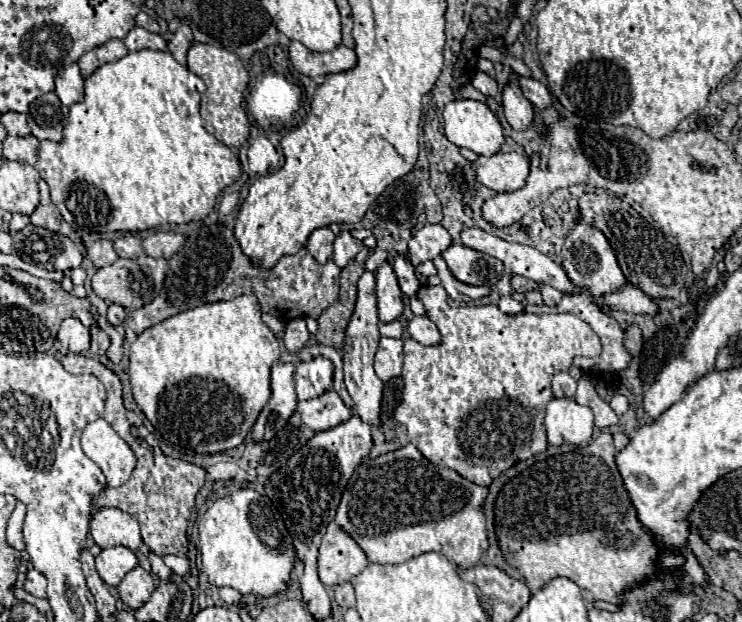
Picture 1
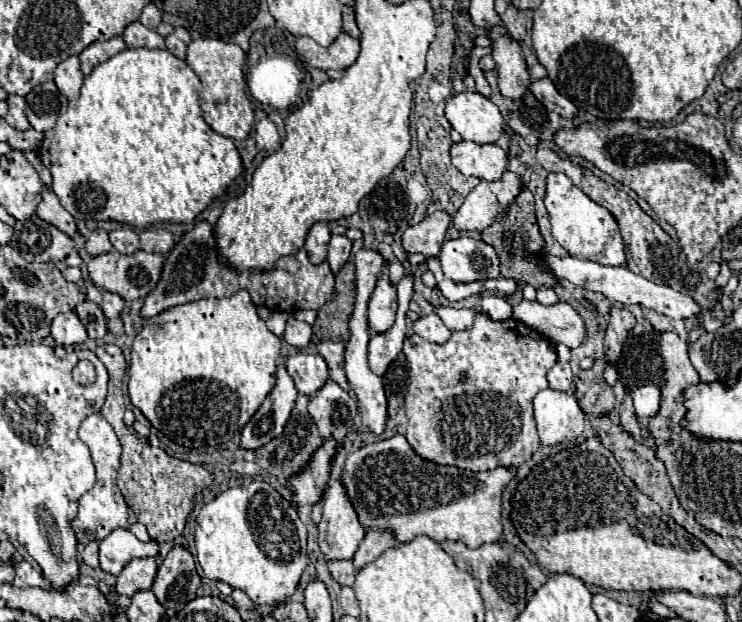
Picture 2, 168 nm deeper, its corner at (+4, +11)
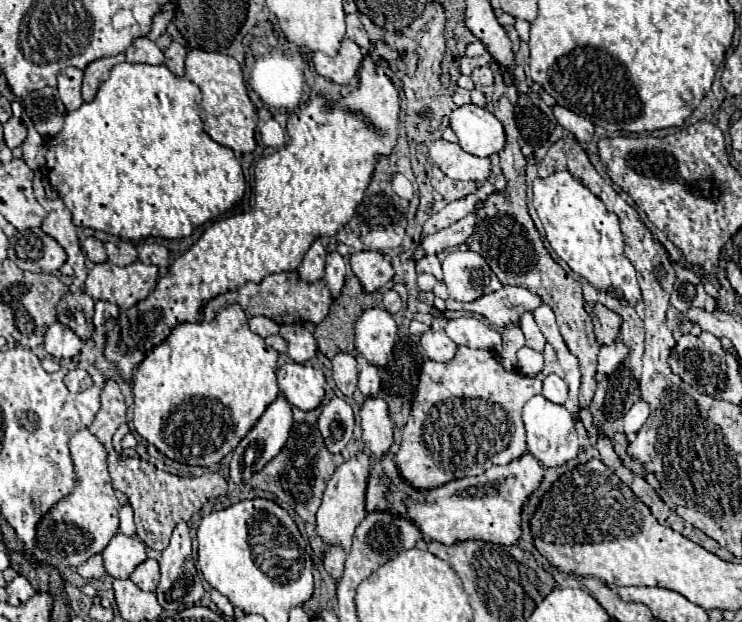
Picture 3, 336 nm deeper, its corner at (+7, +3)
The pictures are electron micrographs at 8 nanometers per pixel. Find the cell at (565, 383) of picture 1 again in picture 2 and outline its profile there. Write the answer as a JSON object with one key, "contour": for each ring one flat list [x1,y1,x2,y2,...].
{"contour":[[556,362,548,370,548,382,552,390,570,392,572,390,572,368,568,362]]}

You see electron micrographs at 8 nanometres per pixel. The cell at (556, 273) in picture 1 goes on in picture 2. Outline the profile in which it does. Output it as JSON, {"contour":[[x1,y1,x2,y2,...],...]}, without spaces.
{"contour":[[544,250,538,252,538,254,526,254,524,258,528,262,534,262,538,268,552,272,556,280,568,280,568,282,572,282,576,286,586,288,586,290,600,292,608,300,612,300,616,304,622,304,622,306,640,304,640,306,646,306,650,310,656,310,656,312,660,312,660,314,664,314,668,318,676,318,676,320,694,318,694,316,698,316,698,314,702,314,706,310,706,308,698,306,690,296,680,294,680,292,672,290,666,284,662,284,662,286,660,284,654,284,654,282,646,280,644,276,630,272,626,266,612,268,612,266,602,266,602,264,596,264,596,262,590,262,590,260,578,260,578,258,572,258,572,256,558,258,558,256,552,256,550,252,544,252]]}

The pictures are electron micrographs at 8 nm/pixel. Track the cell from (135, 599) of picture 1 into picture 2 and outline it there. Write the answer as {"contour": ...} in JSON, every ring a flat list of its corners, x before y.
{"contour":[[138,558,124,566,124,570,118,574,116,592,132,596,140,590,150,590,154,576,156,576,156,560,154,558]]}

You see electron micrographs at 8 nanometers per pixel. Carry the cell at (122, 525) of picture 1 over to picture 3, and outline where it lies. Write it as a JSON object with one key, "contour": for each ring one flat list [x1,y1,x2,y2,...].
{"contour":[[79,430,69,440,69,450,75,468,75,488,69,496,59,500,37,524,37,544,53,560,65,566,79,566,85,564,91,556,101,554,109,540,117,534,117,512,121,504,115,498,103,444,89,430]]}

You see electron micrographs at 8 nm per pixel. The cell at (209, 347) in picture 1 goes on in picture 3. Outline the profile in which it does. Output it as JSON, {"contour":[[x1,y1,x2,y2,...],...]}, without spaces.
{"contour":[[231,304,211,322,179,324,163,344,149,352,135,372,133,424,137,434,153,444,161,454,181,464,213,466,221,462,223,456,237,448,245,434,257,424,265,408,279,396,275,378,277,358,279,354,269,348,261,336,249,330,247,316,239,304]]}

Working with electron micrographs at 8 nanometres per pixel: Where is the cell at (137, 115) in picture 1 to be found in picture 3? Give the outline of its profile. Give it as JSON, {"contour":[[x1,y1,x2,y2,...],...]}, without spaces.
{"contour":[[137,38,127,50,125,50,127,62,117,64,111,70,109,80,105,80,99,86,97,98,91,104,83,104,79,110,69,112,65,116,65,126,63,130,53,136,47,144,47,168,49,168,49,182,51,186,57,190,59,198,65,202,65,206,71,210,73,214,73,224,75,226,83,226,83,228,93,228,93,230,103,230,107,234,115,234,123,240,131,240,131,242,139,242,143,238,183,238,183,236,191,236,193,230,209,220,217,220,232,211,241,200,246,191,246,181,241,172,241,164,237,162,233,150,213,142,205,130,203,130,203,118,201,118,201,90,179,76,173,76,165,66,151,66,151,64,163,64,163,52,157,48,155,42,151,42,149,38]]}

